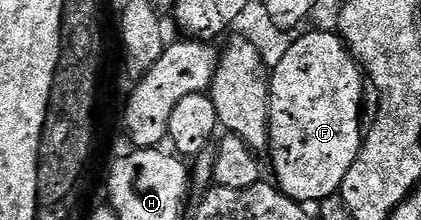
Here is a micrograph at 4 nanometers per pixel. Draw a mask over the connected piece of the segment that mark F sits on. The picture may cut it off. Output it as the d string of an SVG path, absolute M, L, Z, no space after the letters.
M309 31L281 55L269 80L269 146L279 190L296 203L328 201L340 192L347 169L355 165L363 142L363 71L340 34Z

